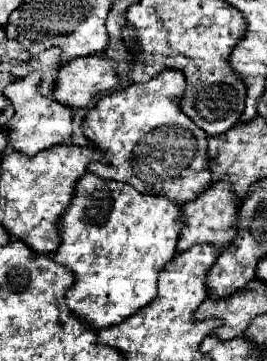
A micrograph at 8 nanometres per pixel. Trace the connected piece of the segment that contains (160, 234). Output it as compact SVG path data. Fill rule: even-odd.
M83 174L83 178L77 180L69 208L59 218L61 244L53 254L57 262L75 274L75 282L65 294L65 304L69 304L73 314L93 330L101 330L121 324L125 318L147 306L157 296L159 272L175 256L175 246L183 226L179 214L181 208L165 196L145 196L129 184Z

